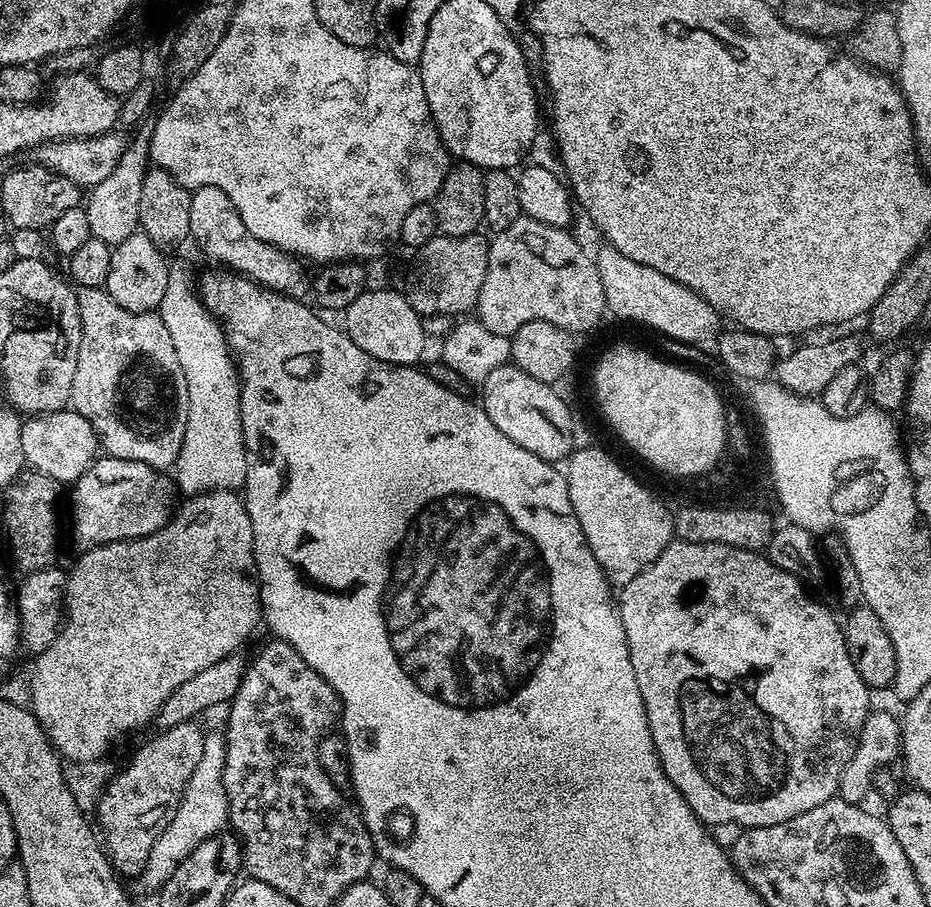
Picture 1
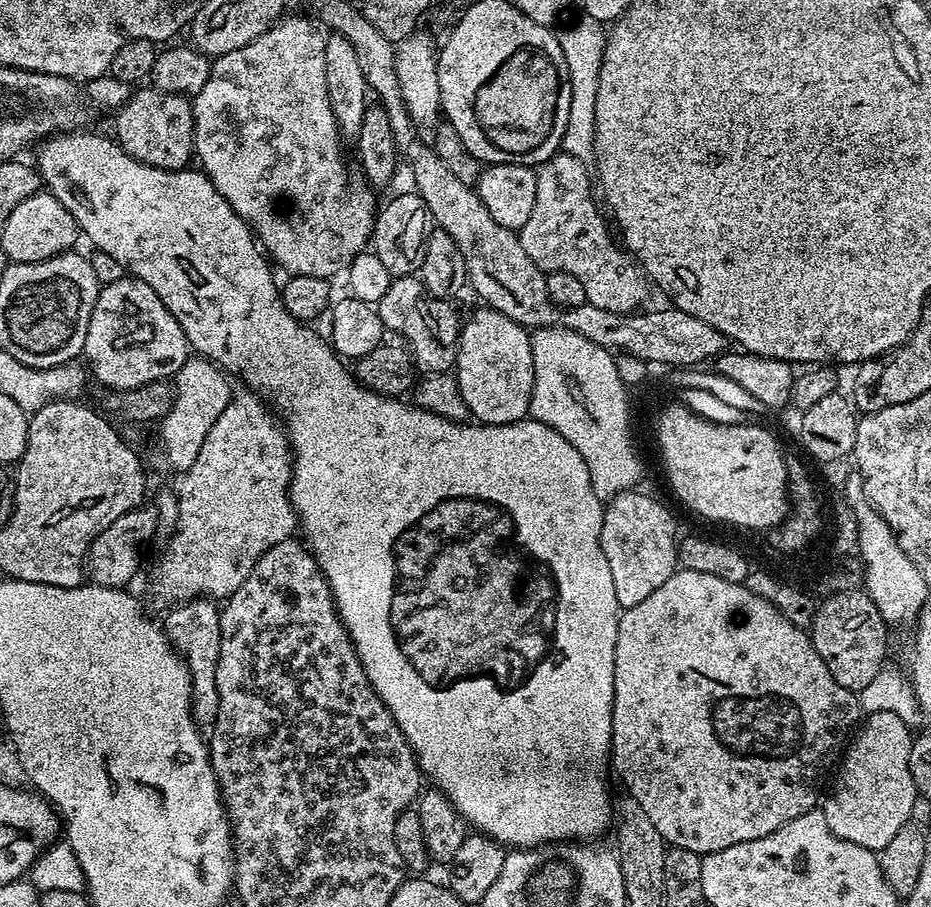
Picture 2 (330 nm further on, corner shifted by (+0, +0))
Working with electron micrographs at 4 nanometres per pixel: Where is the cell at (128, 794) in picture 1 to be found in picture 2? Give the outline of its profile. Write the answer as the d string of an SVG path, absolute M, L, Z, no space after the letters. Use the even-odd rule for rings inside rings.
M212 598L186 600L175 605L176 608L165 620L162 627L169 644L180 653L188 668L192 683L192 715L197 725L208 726L218 714L218 654L220 653L220 614L217 601Z

